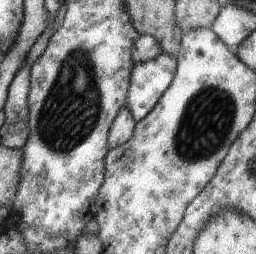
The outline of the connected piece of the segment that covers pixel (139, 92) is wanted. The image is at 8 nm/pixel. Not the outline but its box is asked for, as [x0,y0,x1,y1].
[126,52,176,122]

